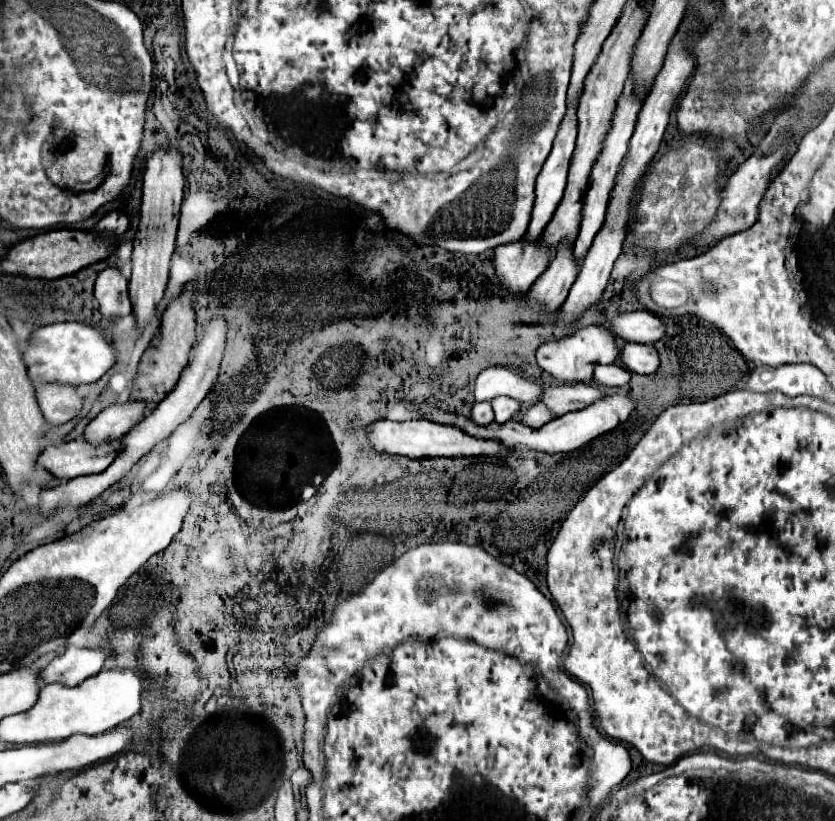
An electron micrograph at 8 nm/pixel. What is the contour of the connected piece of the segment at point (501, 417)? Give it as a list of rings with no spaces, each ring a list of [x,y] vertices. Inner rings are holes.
[[[497,397],[491,401],[493,411],[495,411],[495,421],[497,423],[507,423],[509,419],[513,419],[519,411],[521,411],[521,403],[509,397]]]

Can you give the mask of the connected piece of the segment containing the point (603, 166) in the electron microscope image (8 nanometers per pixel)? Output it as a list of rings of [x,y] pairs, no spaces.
[[[631,81],[627,83],[627,89],[623,91],[623,95],[619,97],[617,101],[617,109],[615,109],[615,115],[613,115],[613,121],[611,121],[611,131],[607,133],[605,137],[605,143],[603,143],[603,151],[591,171],[591,183],[589,183],[589,191],[585,195],[585,205],[583,205],[583,217],[581,217],[581,227],[579,227],[579,235],[577,235],[577,241],[575,241],[575,257],[581,259],[591,243],[593,243],[593,237],[597,235],[597,231],[601,229],[603,221],[605,221],[605,209],[607,209],[607,203],[609,203],[609,195],[611,195],[611,189],[615,185],[615,177],[619,173],[619,167],[623,163],[623,157],[627,155],[627,145],[629,145],[629,139],[633,135],[633,129],[635,129],[635,121],[637,121],[637,113],[641,109],[641,101],[635,97],[635,93],[631,91],[633,85]]]

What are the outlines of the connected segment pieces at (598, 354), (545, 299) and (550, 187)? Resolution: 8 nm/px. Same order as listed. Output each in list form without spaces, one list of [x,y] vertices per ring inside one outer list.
[[[589,325],[583,329],[573,331],[571,335],[565,335],[561,339],[553,339],[543,343],[537,349],[537,363],[543,371],[551,373],[561,383],[591,383],[593,379],[593,367],[597,363],[613,363],[619,355],[619,347],[615,341],[615,333],[609,329],[609,325]]]
[[[569,243],[557,245],[557,253],[549,263],[547,271],[533,283],[527,297],[531,301],[541,303],[547,311],[555,311],[567,299],[571,285],[575,283],[579,273],[579,265],[573,259],[573,245]]]
[[[569,99],[567,101],[567,113],[559,125],[559,131],[557,131],[557,137],[555,137],[555,143],[553,143],[553,149],[537,177],[537,187],[535,187],[535,207],[533,207],[533,215],[531,215],[531,223],[529,223],[529,229],[527,229],[527,235],[525,239],[527,241],[533,241],[537,237],[541,237],[545,225],[551,221],[561,197],[563,197],[563,191],[565,191],[565,183],[567,183],[567,169],[569,169],[569,159],[573,155],[573,149],[575,149],[575,137],[577,137],[577,103],[575,99]]]

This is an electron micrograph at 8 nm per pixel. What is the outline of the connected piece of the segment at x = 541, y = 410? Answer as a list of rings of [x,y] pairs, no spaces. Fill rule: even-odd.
[[[535,403],[533,407],[523,409],[523,413],[519,413],[519,421],[525,423],[525,425],[529,425],[529,427],[541,427],[549,419],[555,419],[555,415],[543,403]]]

